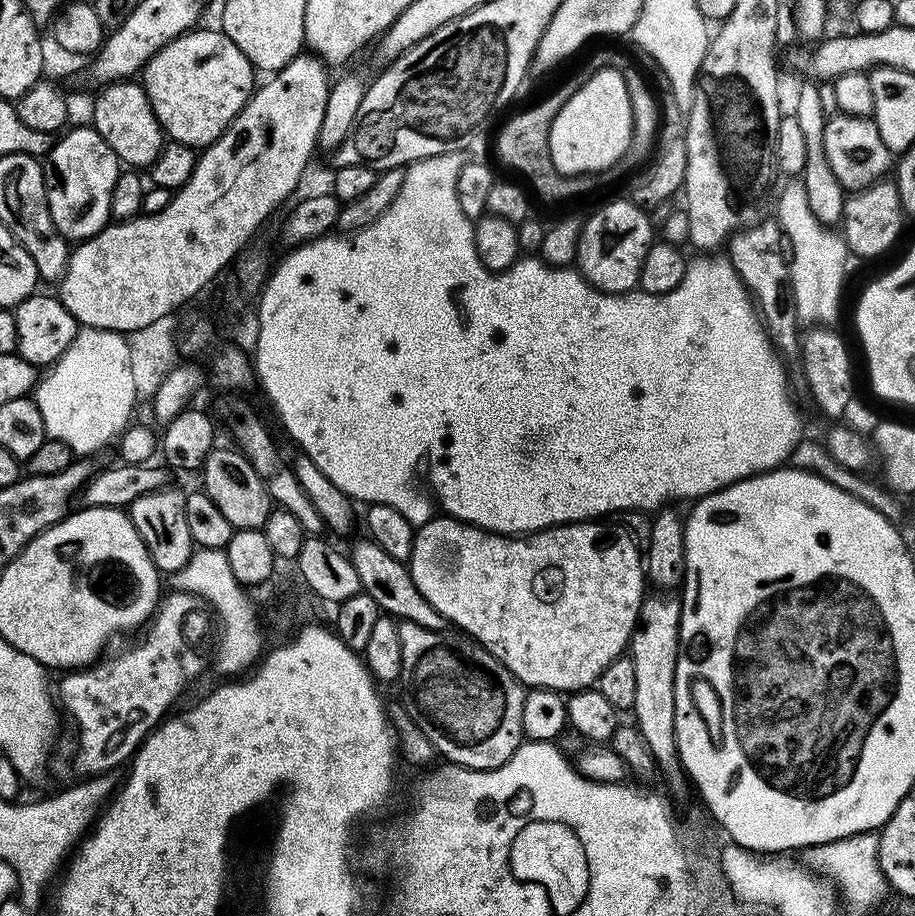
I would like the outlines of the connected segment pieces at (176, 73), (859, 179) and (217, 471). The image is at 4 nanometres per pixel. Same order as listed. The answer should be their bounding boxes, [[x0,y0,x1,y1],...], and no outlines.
[[142,30,258,150],[824,115,894,194],[202,446,274,529]]

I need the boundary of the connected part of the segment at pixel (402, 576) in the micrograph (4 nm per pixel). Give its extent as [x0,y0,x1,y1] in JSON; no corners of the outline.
[350,539,446,631]

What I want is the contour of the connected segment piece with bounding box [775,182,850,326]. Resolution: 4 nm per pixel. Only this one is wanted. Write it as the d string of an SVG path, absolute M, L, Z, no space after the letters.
M788 182L776 212L790 245L790 295L796 306L797 321L804 326L829 326L839 321L842 316L840 291L844 288L844 259L850 256L843 235L814 218L806 202L803 183Z

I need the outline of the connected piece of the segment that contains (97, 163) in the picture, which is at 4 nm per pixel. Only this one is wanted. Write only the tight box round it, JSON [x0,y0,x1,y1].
[46,126,122,242]

